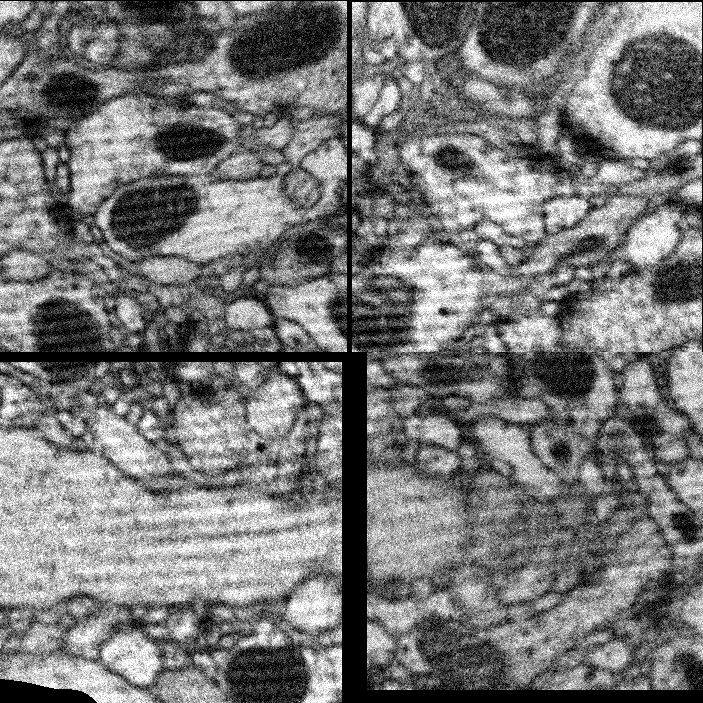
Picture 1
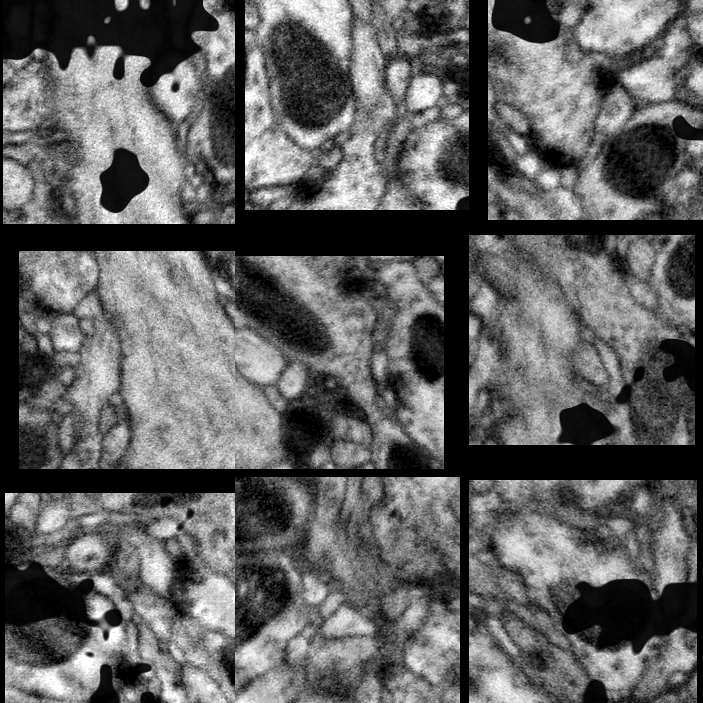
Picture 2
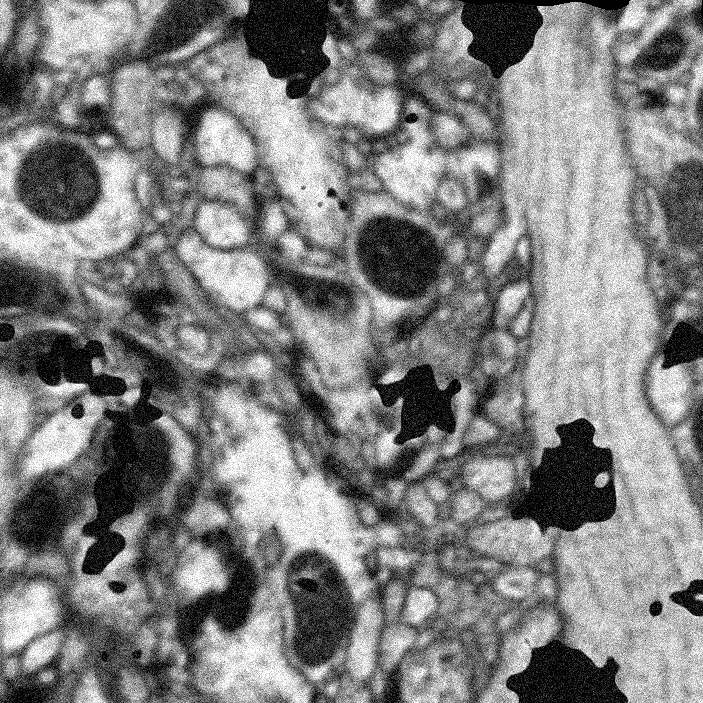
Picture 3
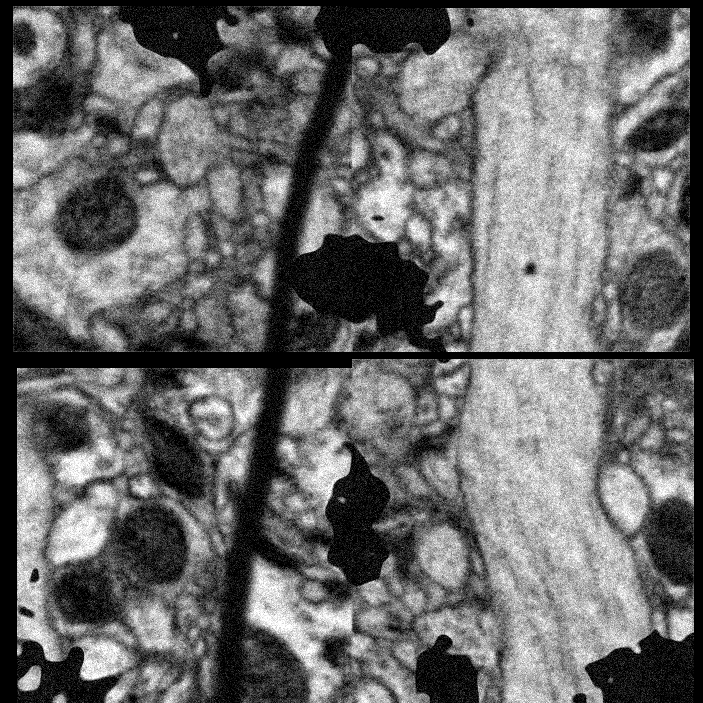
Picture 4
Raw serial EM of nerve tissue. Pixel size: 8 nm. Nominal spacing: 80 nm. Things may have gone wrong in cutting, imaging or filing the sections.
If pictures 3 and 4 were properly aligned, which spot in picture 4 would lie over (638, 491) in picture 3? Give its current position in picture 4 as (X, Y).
(591, 592)

